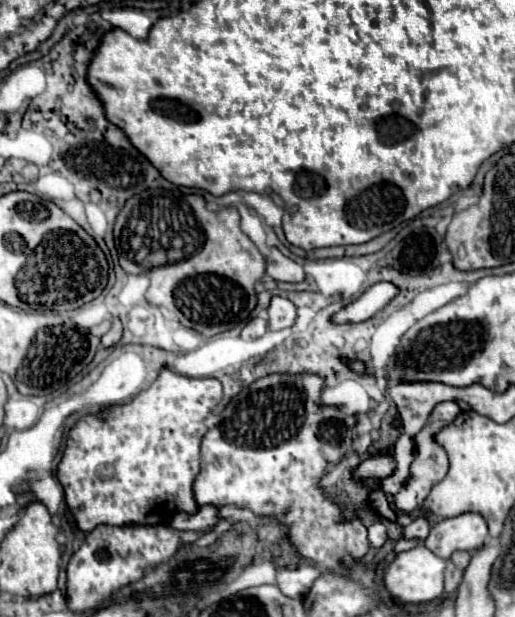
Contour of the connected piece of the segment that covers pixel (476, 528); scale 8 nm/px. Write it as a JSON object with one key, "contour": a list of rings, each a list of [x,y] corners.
{"contour":[[[462,513],[442,519],[426,537],[424,545],[442,559],[450,559],[454,551],[476,551],[486,543],[488,525],[478,513]]]}

